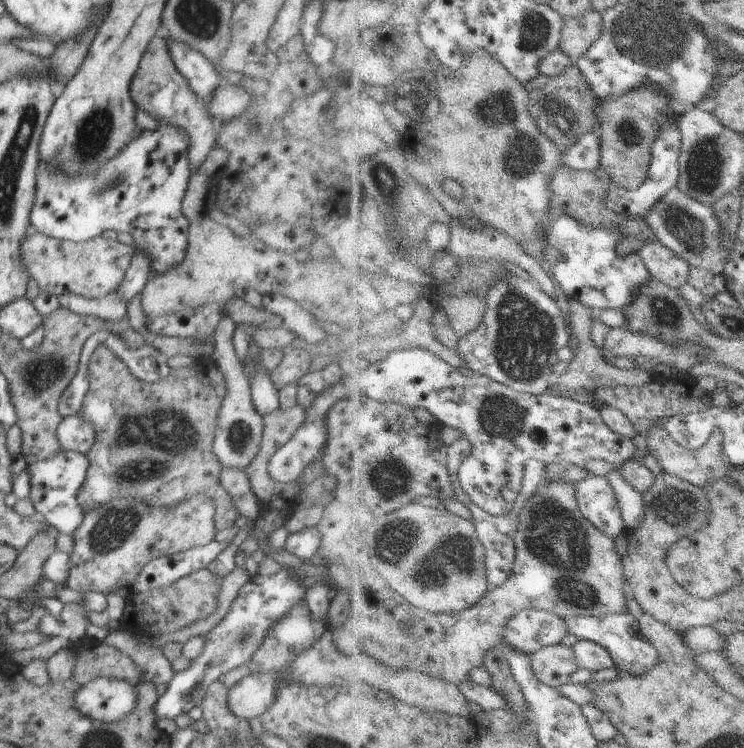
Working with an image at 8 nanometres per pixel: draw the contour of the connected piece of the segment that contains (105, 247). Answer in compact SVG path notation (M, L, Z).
M35 228L29 230L21 247L22 263L38 283L41 292L56 297L74 294L84 299L113 294L123 282L134 254L133 246L100 235L85 242L70 241L48 237Z

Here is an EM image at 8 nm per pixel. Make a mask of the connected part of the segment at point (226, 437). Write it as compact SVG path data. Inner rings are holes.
M225 308L223 310L223 318L213 336L215 350L211 357L216 361L218 370L222 372L224 379L226 379L228 392L222 402L222 408L219 410L212 451L218 456L218 461L223 468L231 467L245 470L259 452L259 445L263 436L263 417L258 414L251 402L249 378L245 374L243 364L236 357L233 343L236 324L228 316Z

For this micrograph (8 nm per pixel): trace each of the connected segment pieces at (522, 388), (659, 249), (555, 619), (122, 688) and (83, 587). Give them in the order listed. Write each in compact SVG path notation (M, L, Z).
M513 267L511 276L508 279L501 281L496 287L493 287L491 289L491 292L488 296L487 312L482 325L477 330L470 332L470 334L468 334L466 337L462 337L459 341L459 346L457 347L458 352L467 360L467 367L470 368L475 374L479 373L480 375L490 376L496 381L506 384L512 389L519 391L520 393L544 395L547 392L551 392L558 376L556 372L556 366L558 366L558 364L560 364L561 362L560 360L558 360L558 352L560 352L562 348L568 347L568 344L570 344L570 340L572 340L572 326L567 312L566 300L563 296L557 297L561 298L557 298L556 300L554 300L554 296L550 296L550 294L546 294L546 292L543 292L542 288L540 288L539 286L538 281L532 278L527 272L524 272L522 268Z
M661 241L646 244L639 256L645 261L654 279L678 290L689 284L693 267Z
M529 609L510 622L505 640L520 653L533 656L544 648L561 644L569 634L564 617L558 612Z
M94 678L76 692L75 708L102 723L125 720L135 710L136 688L126 680Z
M200 493L193 495L190 500L184 500L170 507L157 507L151 500L145 502L130 497L102 503L95 510L85 514L82 525L73 536L74 550L69 555L72 569L66 586L76 592L92 591L104 595L112 588L130 587L149 561L159 557L179 555L186 550L212 543L217 533L214 514L214 500Z

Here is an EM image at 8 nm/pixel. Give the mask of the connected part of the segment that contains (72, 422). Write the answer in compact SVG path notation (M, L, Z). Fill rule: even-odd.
M80 415L64 417L57 427L58 443L64 451L87 455L95 442L95 432L90 423L84 422Z

